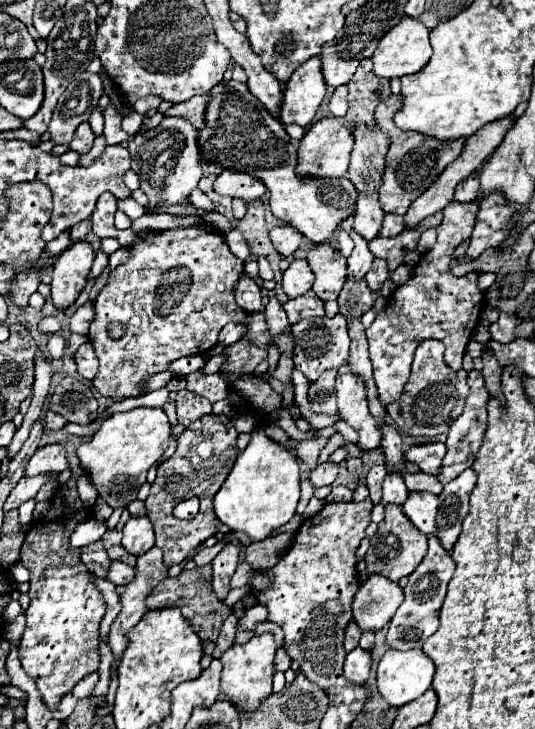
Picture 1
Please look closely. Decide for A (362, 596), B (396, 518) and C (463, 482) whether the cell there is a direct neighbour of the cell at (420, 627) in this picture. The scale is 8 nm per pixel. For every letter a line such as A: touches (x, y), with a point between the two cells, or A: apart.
A: touches (397, 608)
B: touches (422, 559)
C: touches (443, 546)

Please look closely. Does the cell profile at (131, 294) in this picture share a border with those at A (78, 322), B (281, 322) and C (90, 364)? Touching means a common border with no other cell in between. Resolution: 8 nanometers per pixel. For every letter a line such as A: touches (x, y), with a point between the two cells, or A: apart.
A: touches (92, 319)
B: touches (267, 323)
C: touches (97, 359)

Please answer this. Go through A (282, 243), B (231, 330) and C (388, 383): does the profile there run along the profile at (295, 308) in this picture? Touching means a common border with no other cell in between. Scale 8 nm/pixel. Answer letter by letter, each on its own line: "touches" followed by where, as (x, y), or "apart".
A: apart
B: apart
C: apart

